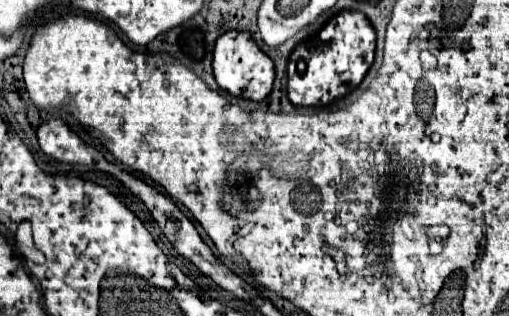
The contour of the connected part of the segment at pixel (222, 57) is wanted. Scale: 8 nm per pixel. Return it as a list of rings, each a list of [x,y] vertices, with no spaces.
[[[226,31],[222,37],[218,37],[214,47],[214,77],[218,85],[232,95],[250,101],[262,101],[272,91],[274,63],[248,33]]]

